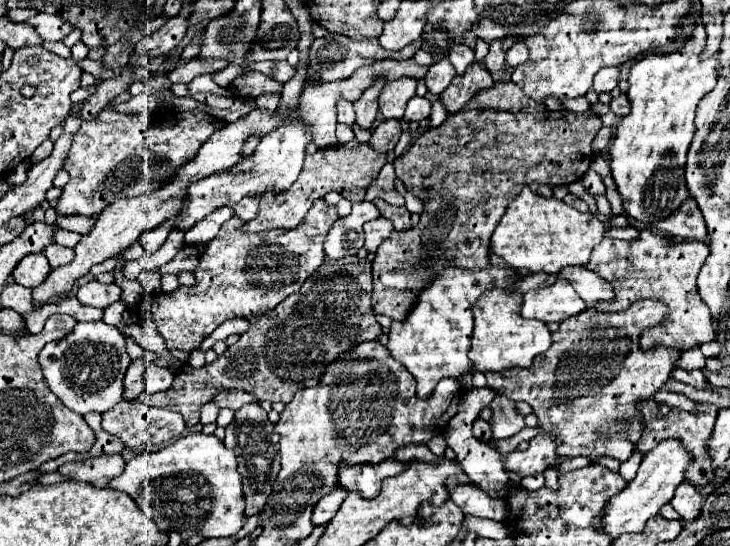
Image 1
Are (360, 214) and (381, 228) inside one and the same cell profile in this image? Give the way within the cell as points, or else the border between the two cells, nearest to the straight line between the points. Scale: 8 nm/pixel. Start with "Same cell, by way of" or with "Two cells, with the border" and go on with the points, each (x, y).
Two cells, with the border (364, 247), (365, 235), (363, 226), (368, 221), (376, 220), (378, 217), (381, 216)

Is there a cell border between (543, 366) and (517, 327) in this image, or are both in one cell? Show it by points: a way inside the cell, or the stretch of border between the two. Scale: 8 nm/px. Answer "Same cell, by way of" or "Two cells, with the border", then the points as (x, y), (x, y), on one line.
Two cells, with the border (485, 374), (487, 372), (504, 372), (506, 369), (513, 368), (528, 368), (537, 356), (547, 352), (550, 345), (552, 345), (551, 333)

